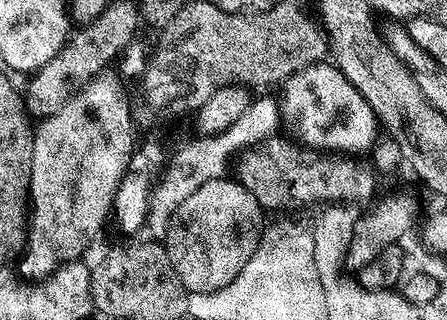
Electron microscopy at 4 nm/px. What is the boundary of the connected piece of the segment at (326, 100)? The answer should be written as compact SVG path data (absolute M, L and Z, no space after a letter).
M311 62L306 66L297 69L292 76L287 77L281 85L283 91L283 101L278 101L278 109L282 119L287 120L287 124L293 131L299 132L297 137L300 145L311 150L318 150L323 154L355 154L351 152L368 151L367 146L367 120L355 109L357 104L357 93L355 87L341 74L341 70L336 68L331 62Z

